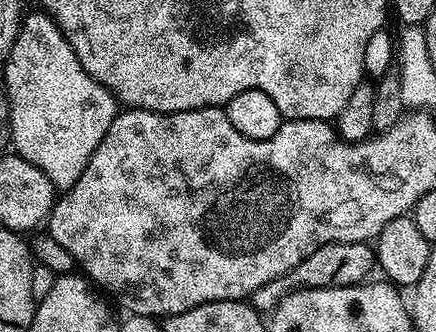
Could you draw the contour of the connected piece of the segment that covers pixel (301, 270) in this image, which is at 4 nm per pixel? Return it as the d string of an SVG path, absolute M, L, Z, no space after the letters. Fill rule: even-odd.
M336 241L327 243L303 263L296 265L290 273L284 273L279 279L271 279L271 283L263 283L259 291L255 291L251 298L251 304L262 315L272 314L286 293L299 289L334 289L335 287L351 287L360 285L370 280L369 272L377 265L377 254L374 246L369 241Z

